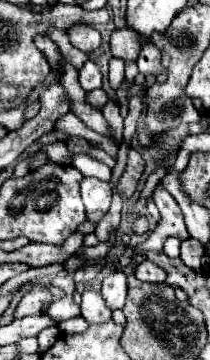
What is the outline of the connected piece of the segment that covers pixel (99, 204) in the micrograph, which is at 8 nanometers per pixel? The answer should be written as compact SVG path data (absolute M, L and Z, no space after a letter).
M86 177L80 187L82 187L82 199L84 199L86 213L88 213L88 221L92 221L96 225L110 209L112 187L108 183L104 183L100 179L92 179L92 177Z

